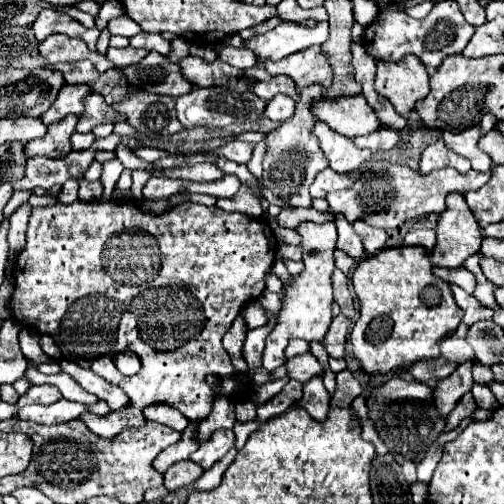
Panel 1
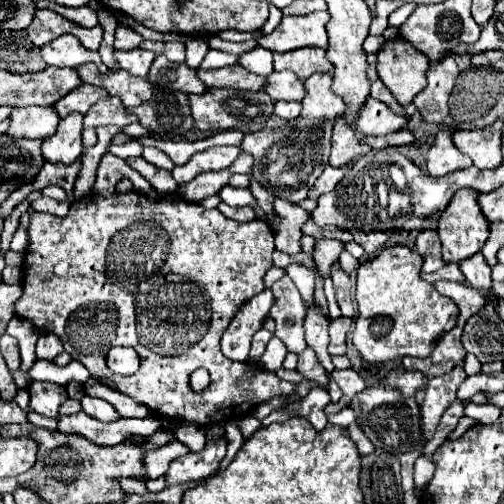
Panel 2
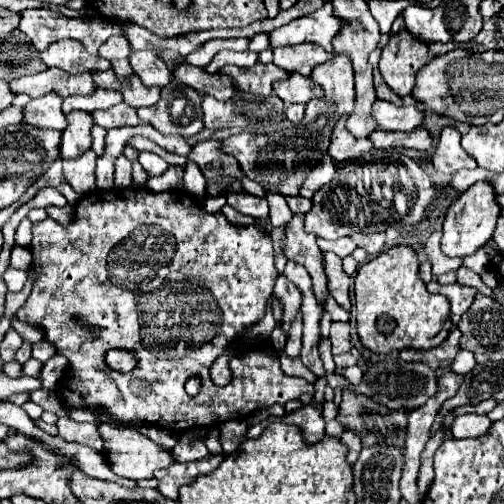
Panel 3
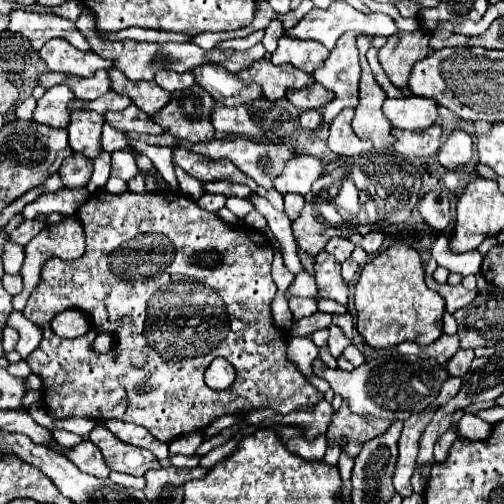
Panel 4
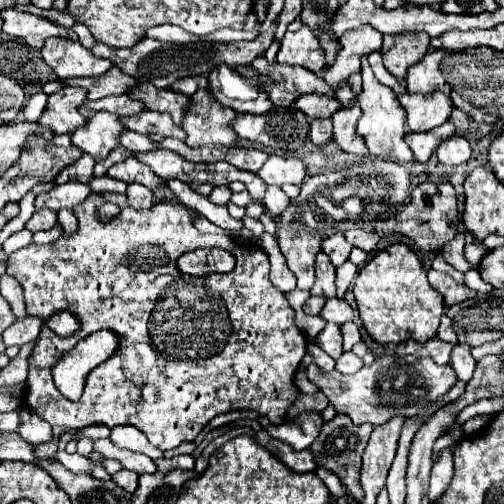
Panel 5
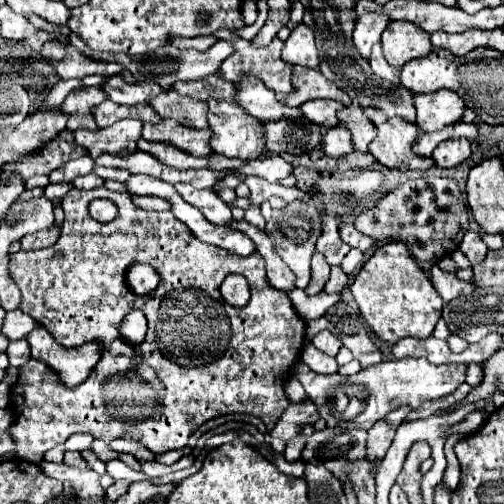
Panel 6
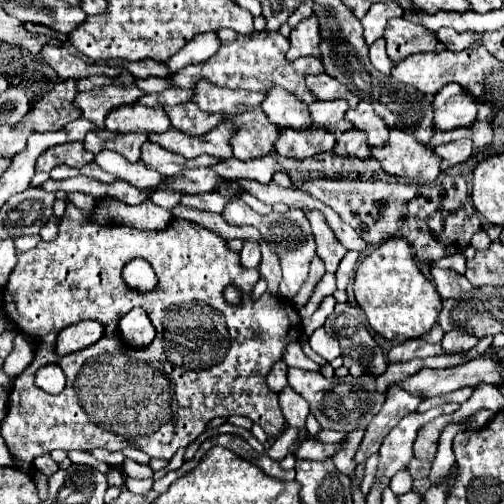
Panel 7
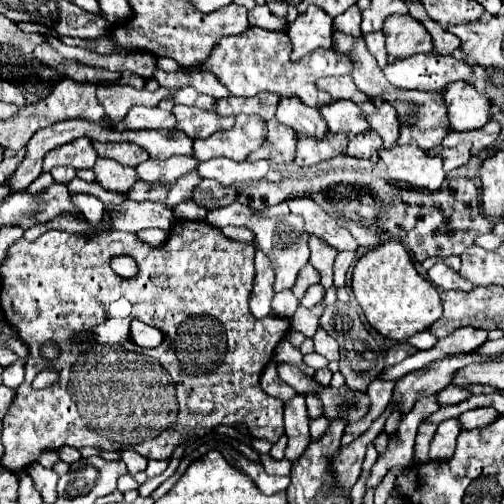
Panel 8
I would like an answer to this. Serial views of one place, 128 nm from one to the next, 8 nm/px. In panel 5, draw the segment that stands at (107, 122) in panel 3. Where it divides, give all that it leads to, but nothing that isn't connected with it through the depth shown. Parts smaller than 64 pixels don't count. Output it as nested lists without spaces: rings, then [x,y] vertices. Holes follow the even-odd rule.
[[[146,110],[138,118],[122,118],[122,124],[138,134],[158,134],[162,138],[172,136],[172,138],[186,140],[186,132],[180,126],[176,126],[168,114]]]

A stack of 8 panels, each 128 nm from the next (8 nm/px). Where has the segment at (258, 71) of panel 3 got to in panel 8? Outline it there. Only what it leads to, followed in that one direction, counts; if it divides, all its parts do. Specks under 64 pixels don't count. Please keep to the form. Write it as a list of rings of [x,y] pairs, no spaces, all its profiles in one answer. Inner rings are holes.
[[[336,76],[336,78],[320,78],[318,82],[320,90],[326,90],[334,100],[346,98],[346,100],[354,100],[358,96],[358,88],[352,82],[350,76]]]

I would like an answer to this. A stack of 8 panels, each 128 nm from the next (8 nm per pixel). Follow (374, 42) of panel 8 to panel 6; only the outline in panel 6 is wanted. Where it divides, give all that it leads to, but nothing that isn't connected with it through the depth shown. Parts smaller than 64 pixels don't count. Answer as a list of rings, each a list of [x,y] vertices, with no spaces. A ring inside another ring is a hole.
[[[374,44],[372,54],[370,54],[370,66],[372,66],[372,70],[374,70],[376,76],[388,80],[388,82],[394,84],[394,86],[400,84],[400,78],[398,78],[398,76],[400,76],[400,70],[392,68],[392,66],[386,62],[386,58],[384,58],[384,54],[382,54],[382,44]]]

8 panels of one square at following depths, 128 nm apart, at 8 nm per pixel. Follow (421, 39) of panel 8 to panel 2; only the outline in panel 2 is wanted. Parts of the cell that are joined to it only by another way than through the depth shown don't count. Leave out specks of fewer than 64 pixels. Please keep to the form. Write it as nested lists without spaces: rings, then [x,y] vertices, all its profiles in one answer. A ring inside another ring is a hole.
[[[404,38],[386,42],[378,52],[378,76],[402,106],[410,104],[412,98],[424,90],[428,66],[428,56]]]

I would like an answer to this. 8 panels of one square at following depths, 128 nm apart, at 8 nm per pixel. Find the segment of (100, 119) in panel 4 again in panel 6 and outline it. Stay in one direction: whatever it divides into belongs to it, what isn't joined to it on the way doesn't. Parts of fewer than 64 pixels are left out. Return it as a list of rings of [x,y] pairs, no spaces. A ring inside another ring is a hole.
[[[124,118],[104,130],[76,130],[74,138],[76,144],[88,150],[92,158],[110,152],[114,156],[128,156],[136,152],[136,142],[142,136],[142,120]]]

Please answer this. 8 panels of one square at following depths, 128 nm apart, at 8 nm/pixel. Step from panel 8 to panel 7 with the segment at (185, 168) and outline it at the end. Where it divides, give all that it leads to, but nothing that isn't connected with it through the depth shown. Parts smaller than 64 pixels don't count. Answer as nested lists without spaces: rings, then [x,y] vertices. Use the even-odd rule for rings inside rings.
[[[146,142],[142,146],[142,160],[148,168],[160,172],[162,176],[176,176],[180,174],[184,168],[196,168],[196,166],[202,166],[206,158],[198,158],[198,160],[186,160],[184,156],[180,154],[174,154],[174,152],[168,152],[166,148],[160,148],[158,144],[154,142]]]

